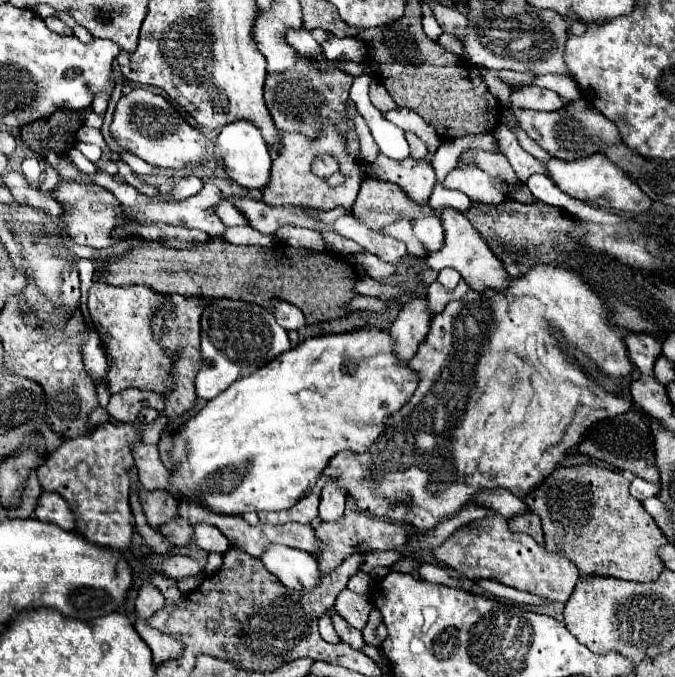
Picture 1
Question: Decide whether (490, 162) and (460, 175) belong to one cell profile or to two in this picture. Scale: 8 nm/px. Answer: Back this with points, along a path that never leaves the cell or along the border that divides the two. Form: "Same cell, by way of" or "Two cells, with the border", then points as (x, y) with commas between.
Two cells, with the border (460, 159), (476, 163), (478, 167), (487, 173), (503, 177), (508, 181), (509, 185)

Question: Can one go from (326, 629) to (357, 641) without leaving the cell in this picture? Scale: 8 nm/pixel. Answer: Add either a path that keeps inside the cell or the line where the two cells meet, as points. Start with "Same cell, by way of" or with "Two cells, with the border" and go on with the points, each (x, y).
Two cells, with the border (336, 611), (332, 613), (332, 623), (334, 624), (334, 629), (336, 629), (336, 633), (338, 633), (338, 635), (340, 636), (341, 642)

